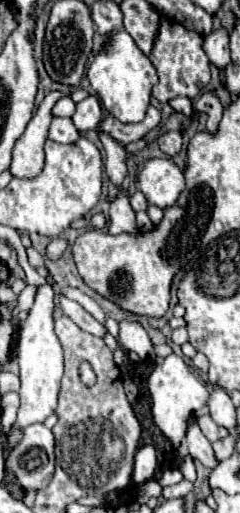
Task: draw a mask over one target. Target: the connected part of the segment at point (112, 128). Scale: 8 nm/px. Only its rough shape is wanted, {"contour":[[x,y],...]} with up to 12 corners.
{"contour":[[148,106],[138,124],[102,118],[102,130],[126,146],[160,124],[160,112]]}

